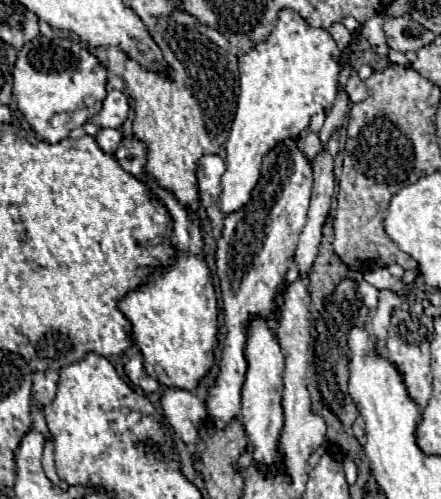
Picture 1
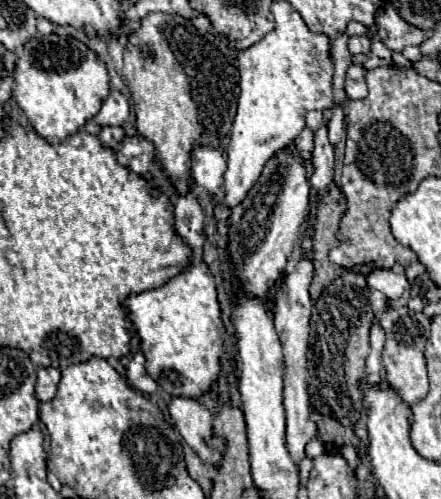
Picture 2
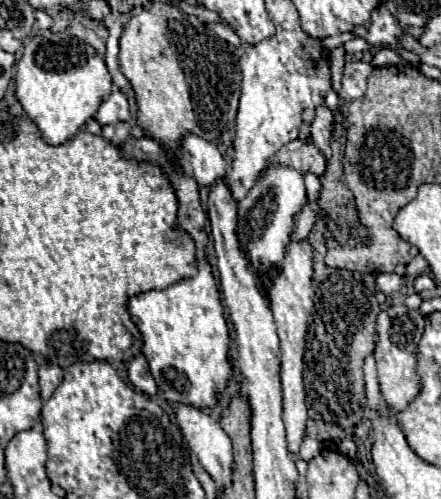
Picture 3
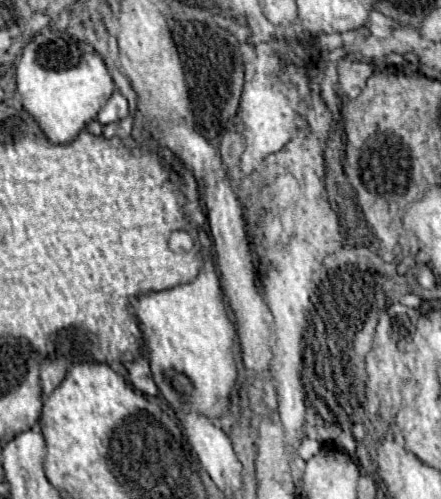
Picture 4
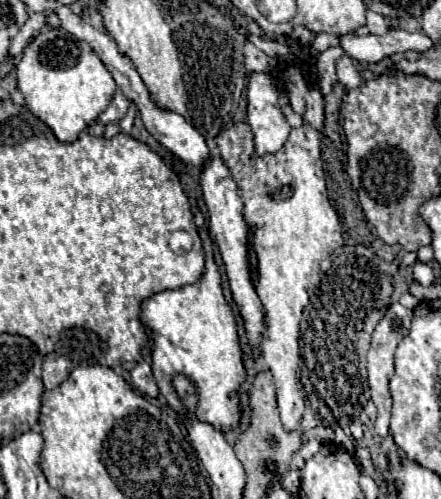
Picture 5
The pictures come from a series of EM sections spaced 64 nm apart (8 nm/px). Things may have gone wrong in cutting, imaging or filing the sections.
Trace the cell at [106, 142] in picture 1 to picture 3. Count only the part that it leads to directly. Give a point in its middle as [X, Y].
[116, 134]

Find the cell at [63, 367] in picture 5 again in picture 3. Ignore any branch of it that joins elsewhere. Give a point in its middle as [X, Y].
[50, 376]

